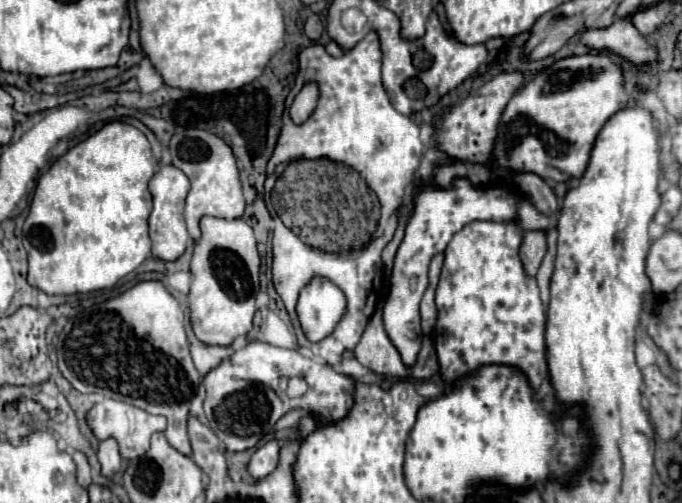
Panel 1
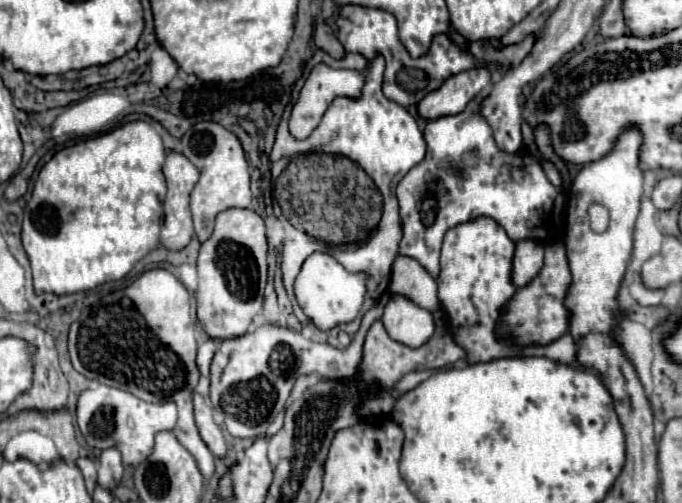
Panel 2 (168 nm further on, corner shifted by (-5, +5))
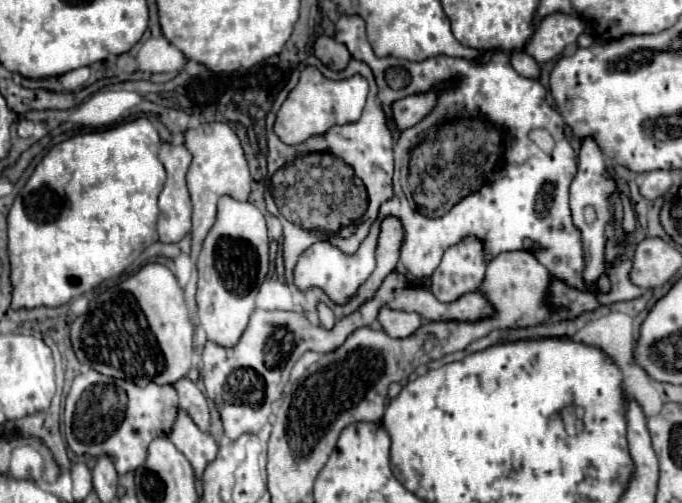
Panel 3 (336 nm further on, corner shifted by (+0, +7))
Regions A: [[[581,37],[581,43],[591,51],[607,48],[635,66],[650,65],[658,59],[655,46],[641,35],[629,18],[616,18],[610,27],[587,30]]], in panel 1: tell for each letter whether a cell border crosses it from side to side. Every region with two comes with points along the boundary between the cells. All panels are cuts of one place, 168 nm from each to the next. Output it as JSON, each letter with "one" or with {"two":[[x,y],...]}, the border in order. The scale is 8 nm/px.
{"A":"one"}

